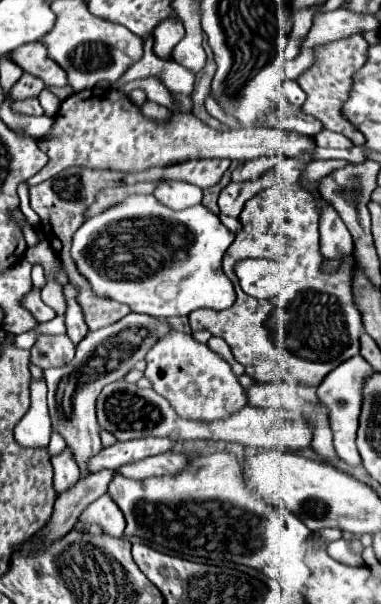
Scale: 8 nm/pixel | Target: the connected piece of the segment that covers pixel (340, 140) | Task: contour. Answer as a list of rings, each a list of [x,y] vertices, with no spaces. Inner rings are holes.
[[[327,129],[319,131],[319,135],[315,135],[315,143],[319,147],[337,147],[337,149],[351,149],[353,147],[353,143],[345,135],[333,133],[333,131],[327,131]]]

